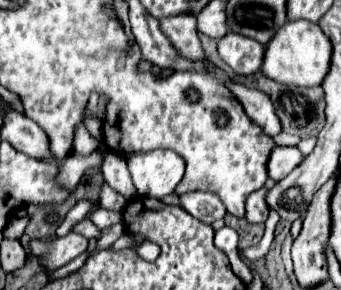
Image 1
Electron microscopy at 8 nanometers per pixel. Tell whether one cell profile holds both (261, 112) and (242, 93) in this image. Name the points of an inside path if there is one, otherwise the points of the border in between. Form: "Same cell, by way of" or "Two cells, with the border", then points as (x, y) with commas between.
Same cell, by way of (264, 108)

